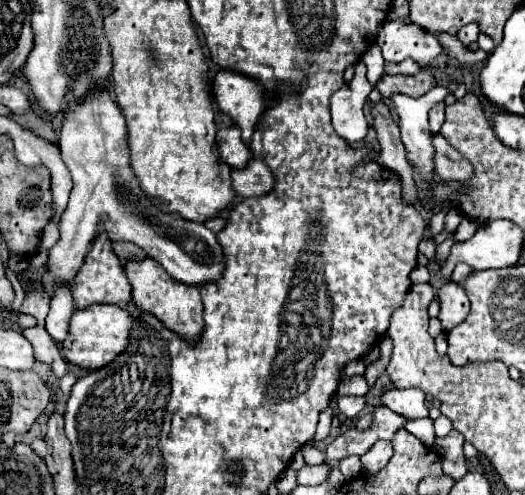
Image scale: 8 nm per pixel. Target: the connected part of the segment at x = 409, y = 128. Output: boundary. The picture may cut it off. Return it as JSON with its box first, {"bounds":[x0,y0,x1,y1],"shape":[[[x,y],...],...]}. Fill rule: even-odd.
{"bounds":[391,87,449,181],"shape":[[[435,87],[427,95],[413,99],[403,93],[391,95],[391,103],[399,115],[399,129],[401,141],[407,149],[407,159],[413,167],[423,173],[427,181],[431,181],[433,173],[433,145],[431,145],[431,131],[429,131],[429,111],[431,107],[439,105],[449,95],[447,87]]]}

